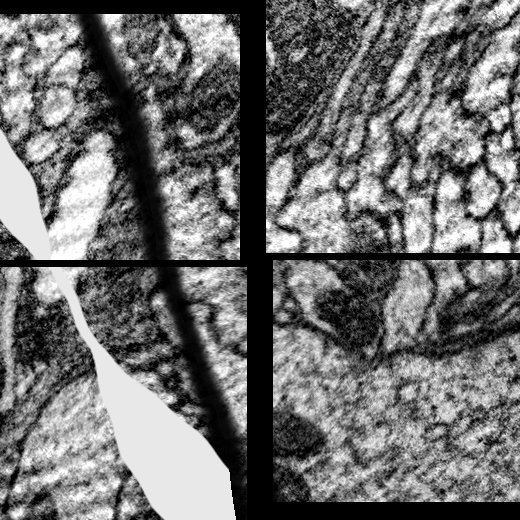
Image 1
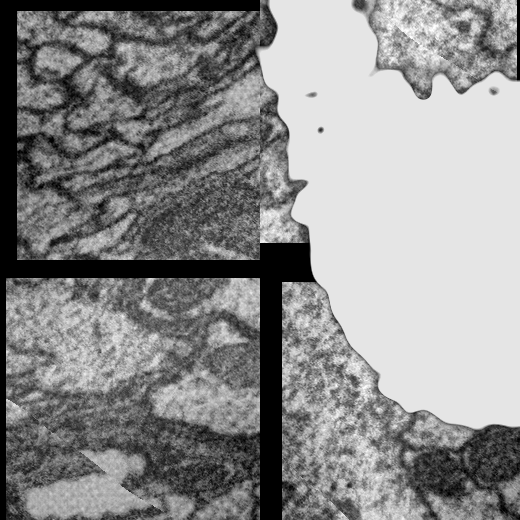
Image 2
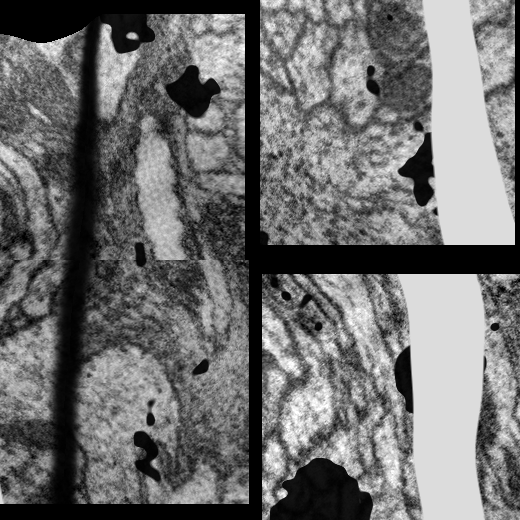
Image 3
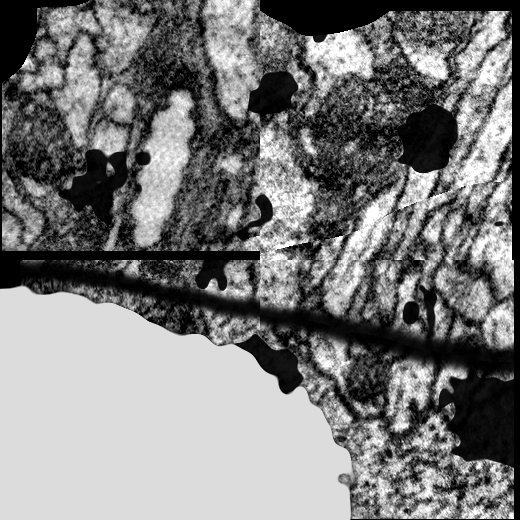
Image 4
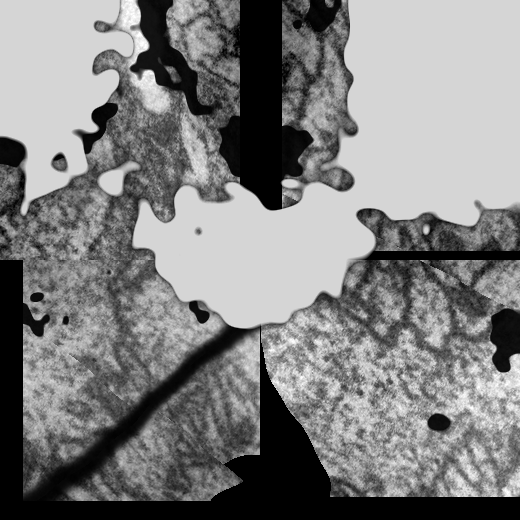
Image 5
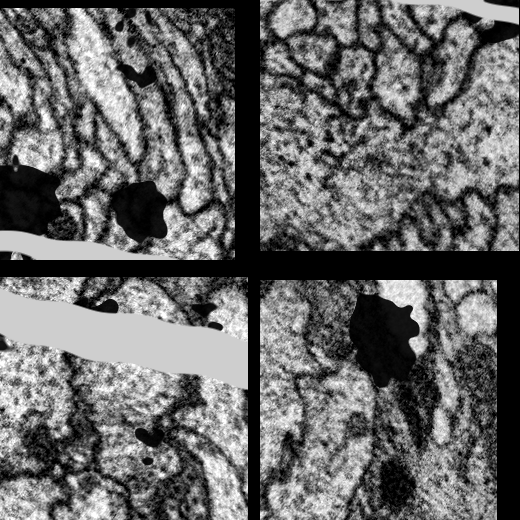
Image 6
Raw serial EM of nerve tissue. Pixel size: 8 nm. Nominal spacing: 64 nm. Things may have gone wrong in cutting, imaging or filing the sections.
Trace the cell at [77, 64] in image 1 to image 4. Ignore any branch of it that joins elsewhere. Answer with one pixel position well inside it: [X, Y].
[119, 103]

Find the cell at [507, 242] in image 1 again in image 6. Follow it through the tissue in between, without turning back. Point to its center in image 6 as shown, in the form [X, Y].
[291, 17]

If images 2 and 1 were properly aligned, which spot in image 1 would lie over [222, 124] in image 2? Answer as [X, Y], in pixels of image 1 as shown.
[413, 34]

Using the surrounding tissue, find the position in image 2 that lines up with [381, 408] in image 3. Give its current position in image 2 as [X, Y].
[134, 144]

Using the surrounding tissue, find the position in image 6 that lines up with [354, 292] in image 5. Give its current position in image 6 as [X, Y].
[317, 68]

